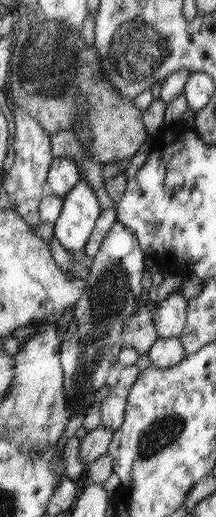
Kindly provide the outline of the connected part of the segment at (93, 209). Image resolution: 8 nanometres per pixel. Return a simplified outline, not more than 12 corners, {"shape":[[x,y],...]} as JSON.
{"shape":[[85,179],[53,224],[67,251],[85,249],[103,209]]}

